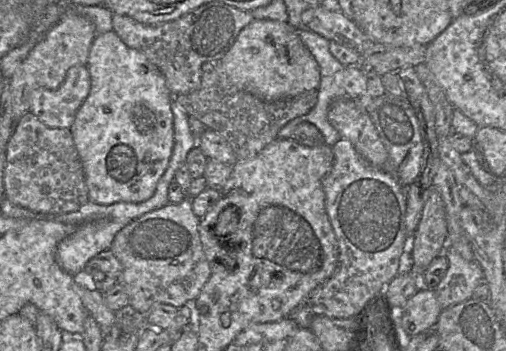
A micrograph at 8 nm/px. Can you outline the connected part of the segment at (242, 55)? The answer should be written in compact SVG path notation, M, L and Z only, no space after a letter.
M254 19L240 31L220 62L234 85L266 101L317 90L320 84L317 61L303 44L299 30L288 22Z

